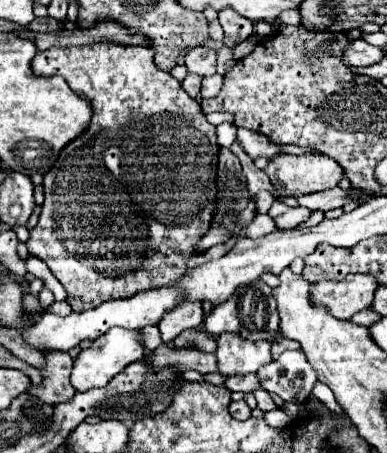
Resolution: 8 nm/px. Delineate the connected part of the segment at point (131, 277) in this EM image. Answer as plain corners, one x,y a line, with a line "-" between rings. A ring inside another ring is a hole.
97,42
93,46
75,46
75,48
49,48
45,52
37,52
31,68
39,76
53,76
59,74
67,80
71,90
93,104
93,118
85,134
75,138
65,150
61,150
55,166
45,174
43,188
45,188
45,204
41,208
41,216
37,226
31,230
27,240
27,248
33,256
41,258
55,278
65,286
69,298
67,302
75,312
97,308
101,302
117,300
117,298
131,298
141,290
151,290
153,286
173,286
181,274
185,274
185,262
193,256
193,246
199,242
211,224
213,204
215,204
215,180
217,180
217,154
219,144
215,138
215,126
207,122
201,106
197,100
189,98
189,94
181,88
181,82
175,80
169,72
163,72
153,62
153,48
151,46
123,46
113,42

